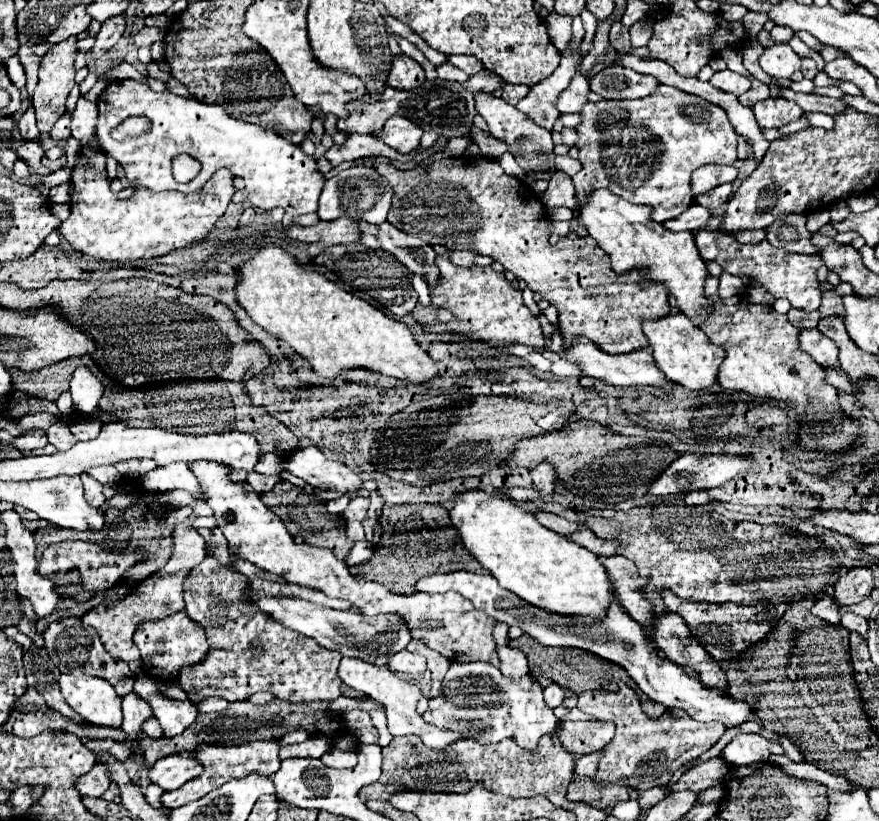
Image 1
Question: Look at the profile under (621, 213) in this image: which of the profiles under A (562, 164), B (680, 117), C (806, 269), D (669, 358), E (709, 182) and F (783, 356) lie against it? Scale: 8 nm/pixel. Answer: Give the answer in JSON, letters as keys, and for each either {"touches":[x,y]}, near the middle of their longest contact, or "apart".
{"A":"apart","B":{"touches":[625,200]},"C":{"touches":[697,247]},"D":{"touches":[690,319]},"E":"apart","F":{"touches":[708,299]}}

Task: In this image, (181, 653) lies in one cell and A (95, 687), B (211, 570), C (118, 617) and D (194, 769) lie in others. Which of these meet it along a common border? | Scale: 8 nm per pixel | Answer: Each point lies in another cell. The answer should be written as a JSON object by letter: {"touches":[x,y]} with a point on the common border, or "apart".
{"A":"apart","B":{"touches":[206,639]},"C":{"touches":[151,619]},"D":"apart"}

